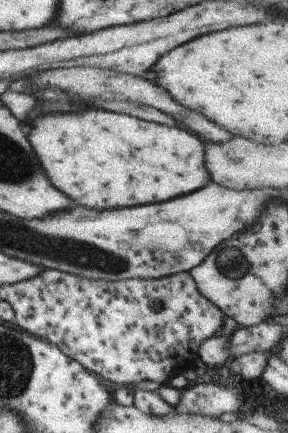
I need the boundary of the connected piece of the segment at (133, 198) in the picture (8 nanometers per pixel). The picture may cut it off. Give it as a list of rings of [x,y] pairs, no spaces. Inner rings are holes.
[[[89,110],[79,116],[53,114],[47,118],[37,118],[37,122],[31,126],[31,132],[27,132],[27,140],[31,140],[33,154],[37,156],[37,162],[41,164],[53,188],[85,208],[107,210],[163,202],[181,194],[189,194],[209,180],[201,160],[203,144],[193,134],[179,128],[145,122],[127,114]]]

